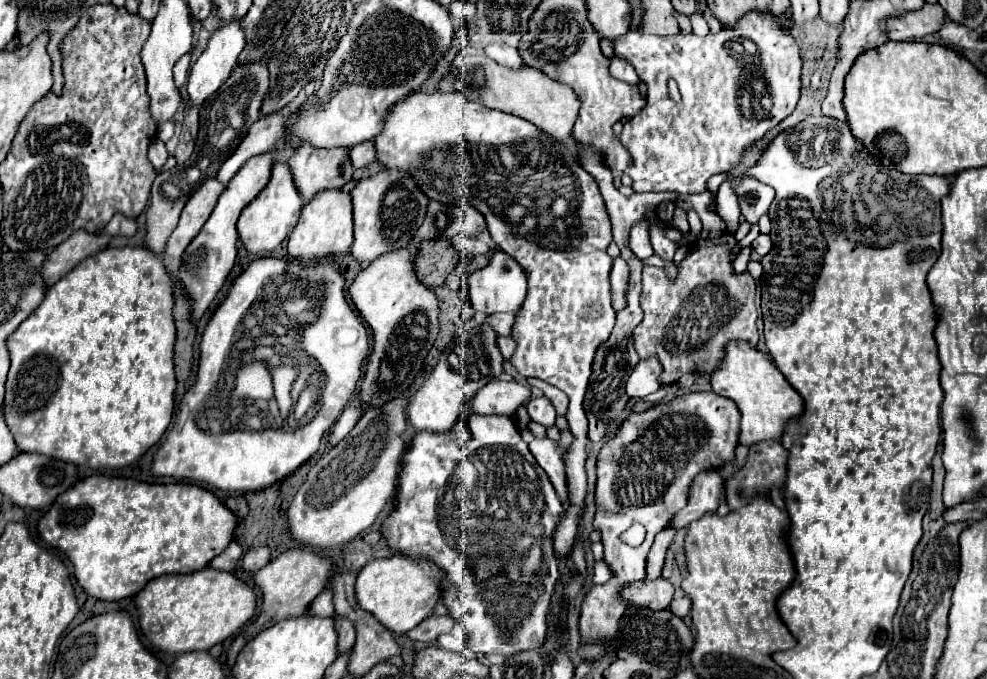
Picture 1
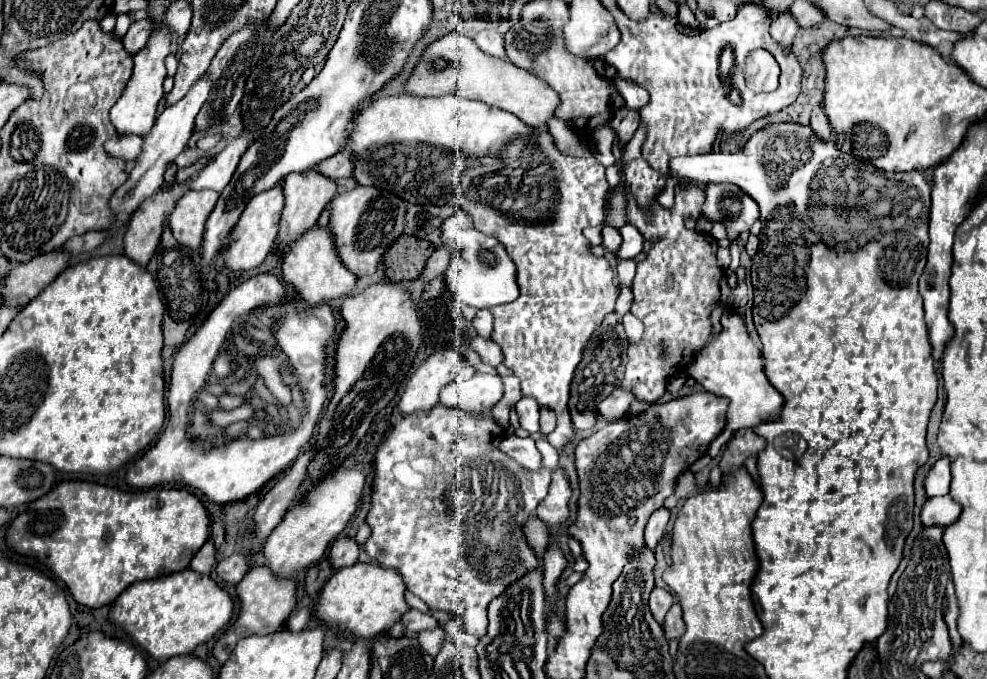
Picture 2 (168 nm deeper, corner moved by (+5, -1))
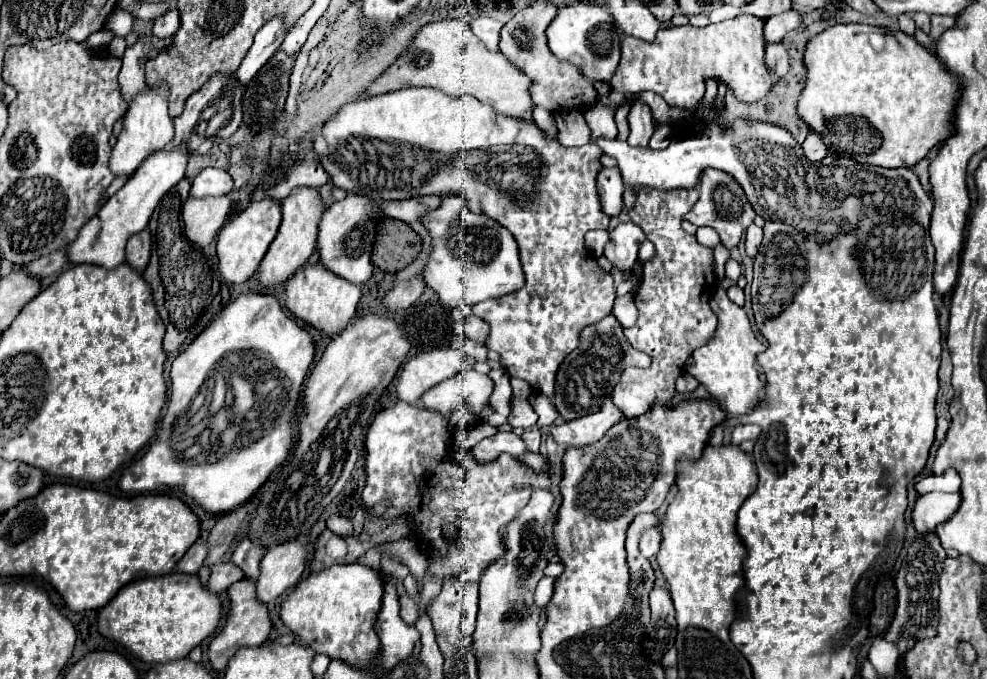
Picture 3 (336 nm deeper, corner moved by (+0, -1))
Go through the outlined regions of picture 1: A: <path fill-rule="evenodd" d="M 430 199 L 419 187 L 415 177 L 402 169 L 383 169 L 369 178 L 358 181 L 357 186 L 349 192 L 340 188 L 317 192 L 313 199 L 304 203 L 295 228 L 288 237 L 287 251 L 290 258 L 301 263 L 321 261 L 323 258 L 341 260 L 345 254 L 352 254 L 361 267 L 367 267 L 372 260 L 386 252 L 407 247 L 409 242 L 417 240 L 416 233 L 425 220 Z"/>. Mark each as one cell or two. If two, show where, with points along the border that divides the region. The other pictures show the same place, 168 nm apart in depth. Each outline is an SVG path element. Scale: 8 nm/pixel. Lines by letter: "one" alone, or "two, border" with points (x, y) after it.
A: two, border (351, 193), (353, 238), (349, 247), (350, 251)

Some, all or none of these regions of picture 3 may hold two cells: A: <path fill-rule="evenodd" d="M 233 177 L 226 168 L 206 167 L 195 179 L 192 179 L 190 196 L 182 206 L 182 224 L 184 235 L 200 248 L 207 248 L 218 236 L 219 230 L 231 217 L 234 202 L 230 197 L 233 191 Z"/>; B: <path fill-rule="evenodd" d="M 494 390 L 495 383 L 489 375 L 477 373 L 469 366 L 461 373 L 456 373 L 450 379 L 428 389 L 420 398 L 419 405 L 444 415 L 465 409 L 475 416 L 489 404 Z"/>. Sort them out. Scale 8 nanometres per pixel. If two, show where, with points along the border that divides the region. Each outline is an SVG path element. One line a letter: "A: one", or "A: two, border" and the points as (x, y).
A: two, border (229, 195), (209, 195), (190, 196)
B: one

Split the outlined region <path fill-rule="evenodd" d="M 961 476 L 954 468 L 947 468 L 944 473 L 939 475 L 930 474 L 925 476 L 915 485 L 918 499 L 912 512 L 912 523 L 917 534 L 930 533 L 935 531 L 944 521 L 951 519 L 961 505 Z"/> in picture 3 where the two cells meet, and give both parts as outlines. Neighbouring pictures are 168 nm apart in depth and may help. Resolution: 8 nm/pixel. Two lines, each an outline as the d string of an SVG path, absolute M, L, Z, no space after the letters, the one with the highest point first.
M947 468L939 475L930 474L925 476L915 485L918 495L932 492L954 493L960 492L961 476L954 468Z
M932 492L919 496L912 512L917 534L935 531L944 521L951 519L959 510L961 500L960 492Z

